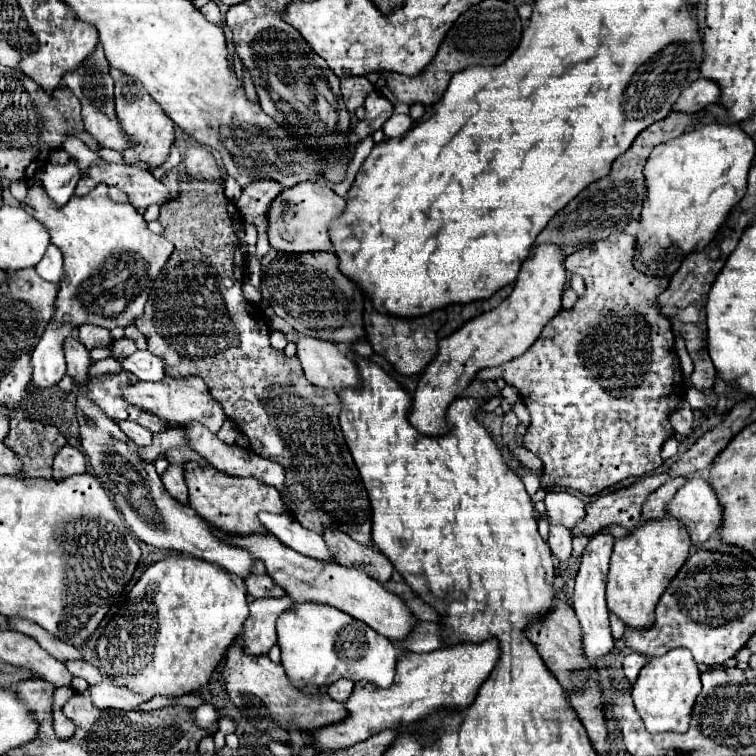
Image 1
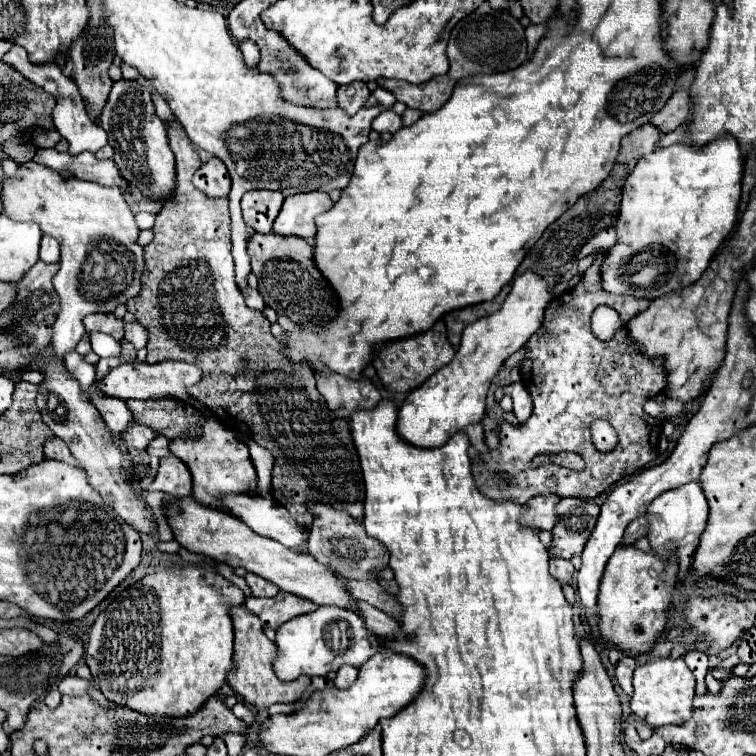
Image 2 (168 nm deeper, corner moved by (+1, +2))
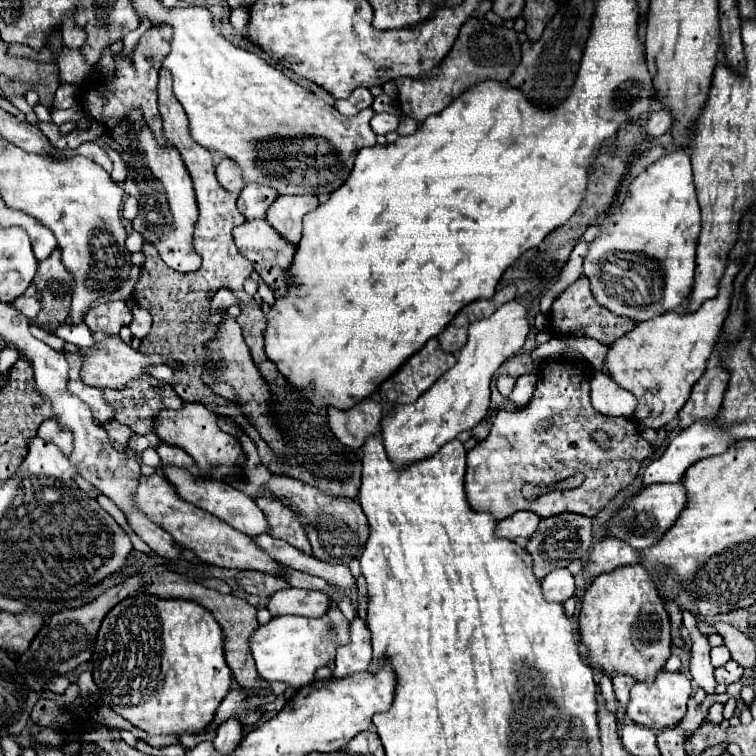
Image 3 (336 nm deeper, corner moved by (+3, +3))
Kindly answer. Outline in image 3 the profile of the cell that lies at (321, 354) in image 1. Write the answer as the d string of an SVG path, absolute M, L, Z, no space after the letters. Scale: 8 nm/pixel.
M364 398L362 402L354 404L348 410L340 410L334 406L328 406L328 424L330 430L336 434L336 438L358 452L364 444L364 438L368 434L380 432L380 418L382 408L374 398Z

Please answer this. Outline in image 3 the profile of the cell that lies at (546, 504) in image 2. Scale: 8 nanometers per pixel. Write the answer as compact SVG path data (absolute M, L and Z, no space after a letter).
M520 510L504 520L500 520L496 528L496 536L502 538L518 538L518 536L532 536L540 524L540 516L532 510Z

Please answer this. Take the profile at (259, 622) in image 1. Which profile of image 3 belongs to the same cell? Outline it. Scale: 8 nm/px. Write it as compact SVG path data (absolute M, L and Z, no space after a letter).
M286 588L268 598L266 610L272 616L284 614L298 614L298 616L312 616L318 618L324 610L330 608L330 600L322 592L314 590L300 590L300 588Z

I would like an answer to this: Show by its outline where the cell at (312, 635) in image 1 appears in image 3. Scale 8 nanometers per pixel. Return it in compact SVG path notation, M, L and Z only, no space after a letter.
M330 606L328 612L320 618L306 616L276 616L266 626L260 626L250 638L250 650L256 660L258 674L268 680L280 680L294 688L306 686L312 682L312 676L318 668L328 666L336 658L336 648L350 642L350 622L344 614Z

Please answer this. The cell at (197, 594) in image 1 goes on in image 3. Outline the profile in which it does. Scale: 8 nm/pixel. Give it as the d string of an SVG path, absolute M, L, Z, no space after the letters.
M148 592L124 598L106 614L90 662L102 702L146 734L202 734L232 682L224 660L224 634L212 612L192 600L160 598Z

